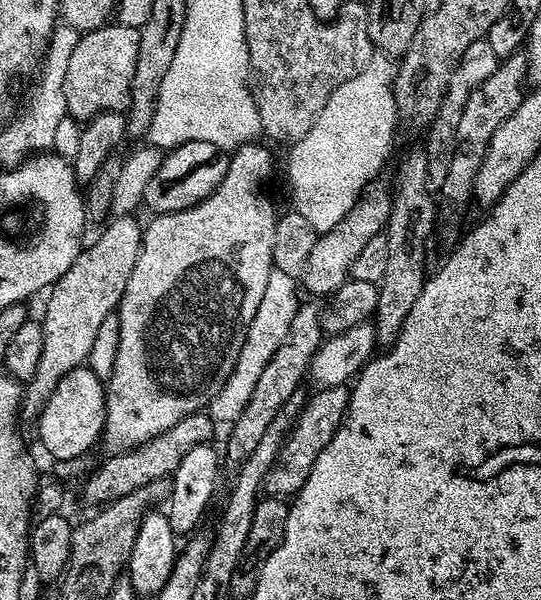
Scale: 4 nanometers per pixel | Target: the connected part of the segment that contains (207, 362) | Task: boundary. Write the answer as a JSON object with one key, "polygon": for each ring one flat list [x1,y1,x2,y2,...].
{"polygon":[[252,141,246,146,240,146,233,151,230,167,221,184,211,192,200,204,187,210,160,214,151,217,151,222,145,223,142,232,142,247,136,256,136,264,132,268,132,276,128,276,128,288,124,288,124,296,120,300,116,311,120,320,120,348,116,348,116,364,114,373,105,383,106,420,104,442,107,451,121,452,131,450,156,436,160,432,168,432,172,424,180,424,180,420,189,418,209,407,210,400,222,391,236,360,240,356,240,348,244,348,244,340,248,328,252,324,252,316,256,316,256,308,260,308,260,299,264,296,264,288,268,288,268,276,275,269,273,262,273,236,276,213,270,198,266,195,266,177,274,166,274,158,270,155,271,147,258,146]]}

